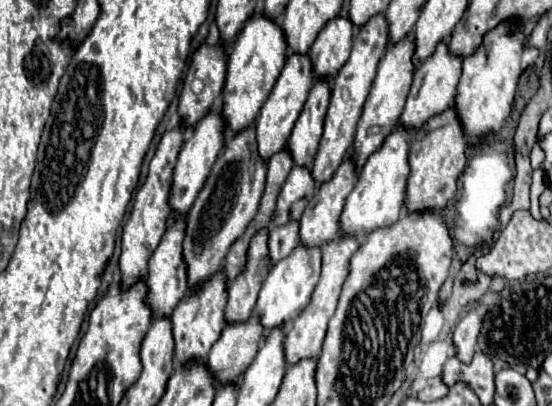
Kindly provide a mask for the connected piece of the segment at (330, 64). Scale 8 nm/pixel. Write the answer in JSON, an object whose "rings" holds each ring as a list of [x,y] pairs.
{"rings":[[[333,17],[317,35],[311,47],[311,61],[315,67],[315,79],[335,77],[343,63],[349,59],[355,27],[349,17]]]}

